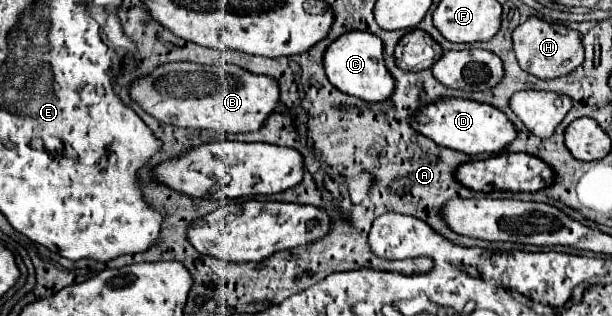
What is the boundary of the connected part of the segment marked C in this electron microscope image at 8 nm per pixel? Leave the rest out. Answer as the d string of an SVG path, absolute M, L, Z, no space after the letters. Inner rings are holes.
M349 31L339 35L323 55L327 79L343 93L365 101L383 101L393 93L393 77L383 63L383 41L367 31Z

